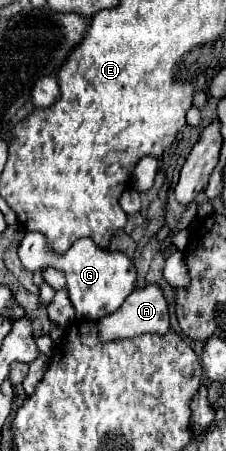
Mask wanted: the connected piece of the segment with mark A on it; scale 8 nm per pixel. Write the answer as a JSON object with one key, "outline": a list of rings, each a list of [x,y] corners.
{"outline":[[[158,284],[136,288],[130,298],[106,318],[98,320],[102,338],[132,338],[146,332],[166,334],[170,330],[168,300]]]}

